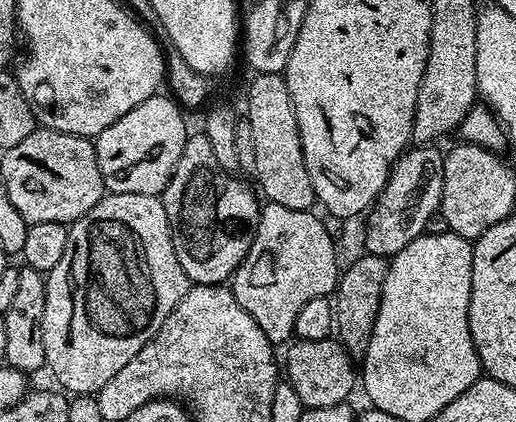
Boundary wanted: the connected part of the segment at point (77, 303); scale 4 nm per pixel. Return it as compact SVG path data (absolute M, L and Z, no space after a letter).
M105 193L90 212L68 226L66 252L46 275L46 312L42 316L42 344L46 347L46 366L56 377L61 391L73 394L99 394L121 368L126 368L166 316L186 296L189 280L174 252L172 229L163 201L155 194Z

